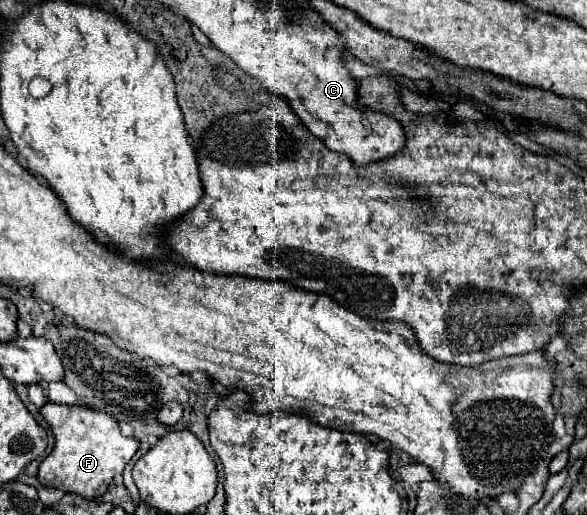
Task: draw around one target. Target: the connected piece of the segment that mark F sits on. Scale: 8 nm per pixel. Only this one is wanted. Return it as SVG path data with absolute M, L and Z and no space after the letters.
M46 403L40 413L56 439L52 453L42 461L38 469L38 479L44 487L78 493L82 497L96 497L98 489L102 487L104 493L114 477L124 471L126 463L138 451L138 441L134 437L124 437L116 417L106 411L86 409L82 405Z

